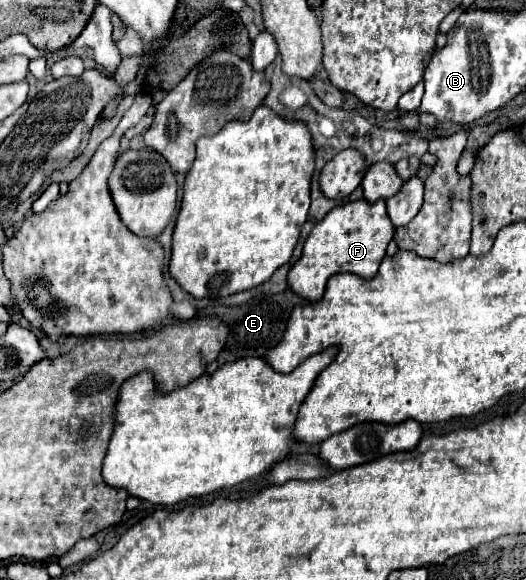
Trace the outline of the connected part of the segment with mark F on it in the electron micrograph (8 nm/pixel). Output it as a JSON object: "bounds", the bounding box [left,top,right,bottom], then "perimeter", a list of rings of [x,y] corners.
{"bounds":[289,200,395,302],"perimeter":[[[357,200],[335,206],[311,230],[303,248],[303,256],[289,270],[289,288],[301,298],[317,302],[323,298],[327,280],[337,272],[353,272],[361,278],[373,278],[379,270],[379,264],[387,252],[387,244],[391,242],[393,234],[395,228],[385,212],[385,200],[377,200],[373,204],[367,200]]]}

